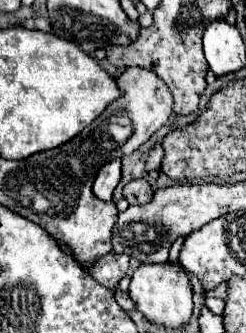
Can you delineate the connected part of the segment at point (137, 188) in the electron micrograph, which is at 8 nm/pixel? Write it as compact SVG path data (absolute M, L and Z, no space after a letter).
M137 178L137 180L131 180L125 184L123 198L129 204L147 204L153 198L153 188L145 178Z

